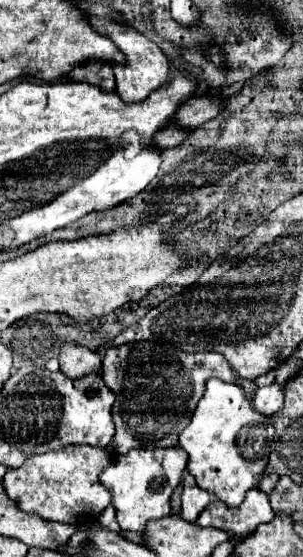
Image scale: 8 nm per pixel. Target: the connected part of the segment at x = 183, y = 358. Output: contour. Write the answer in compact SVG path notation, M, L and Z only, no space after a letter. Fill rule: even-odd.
M150 341L108 347L102 361L102 379L116 393L116 401L112 407L116 435L106 447L108 453L122 455L128 453L132 447L174 445L174 439L188 425L196 401L204 395L204 385L210 377L240 385L244 393L248 393L248 397L252 397L252 393L256 393L258 389L256 381L240 377L224 359L224 355L214 351L182 353L176 347L162 347Z

